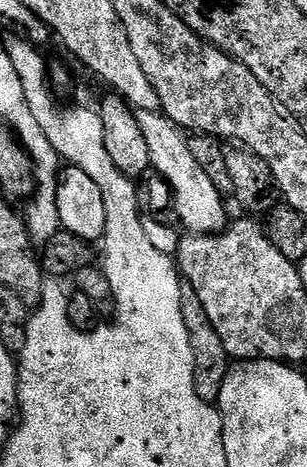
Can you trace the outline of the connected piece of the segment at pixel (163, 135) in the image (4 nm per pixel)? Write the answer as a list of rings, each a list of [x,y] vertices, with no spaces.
[[[142,110],[137,114],[137,119],[143,132],[143,140],[147,142],[152,169],[158,170],[173,189],[176,221],[178,223],[181,221],[186,226],[184,229],[193,234],[216,234],[218,230],[224,230],[227,225],[226,199],[215,188],[215,184],[211,184],[207,172],[199,168],[195,156],[191,156],[189,138],[170,118],[156,110]]]

